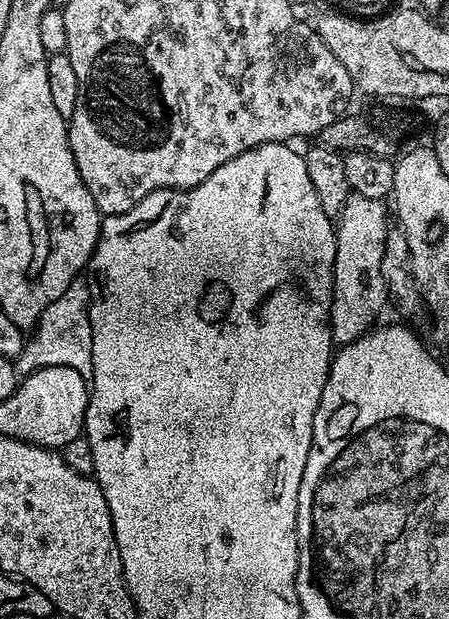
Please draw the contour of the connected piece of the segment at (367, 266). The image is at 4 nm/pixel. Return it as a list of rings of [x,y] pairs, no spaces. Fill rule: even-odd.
[[[351,196],[347,203],[344,204],[344,208],[341,214],[337,218],[337,225],[335,227],[335,243],[337,244],[337,252],[335,253],[335,283],[333,284],[333,296],[331,297],[331,337],[340,347],[349,345],[353,340],[362,338],[368,330],[372,329],[376,325],[379,313],[383,310],[383,305],[389,301],[389,293],[387,288],[387,281],[383,274],[383,260],[385,257],[385,251],[383,251],[383,241],[387,238],[387,214],[389,218],[389,210],[383,202],[377,200],[369,200],[368,198],[360,198],[358,196]]]

